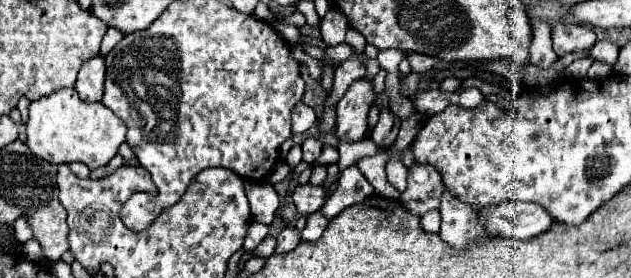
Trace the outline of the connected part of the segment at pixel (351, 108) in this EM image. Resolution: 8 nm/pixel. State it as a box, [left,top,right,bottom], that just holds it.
[337,77,375,141]

